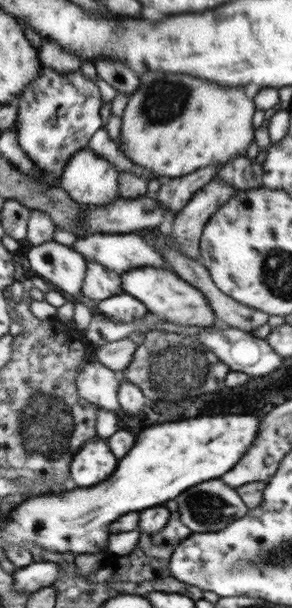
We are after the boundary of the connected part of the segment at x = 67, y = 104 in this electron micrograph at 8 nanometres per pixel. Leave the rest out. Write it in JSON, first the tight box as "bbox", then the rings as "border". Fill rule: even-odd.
{"bbox":[16,64,105,177],"border":[[[43,64],[38,81],[24,90],[16,104],[20,106],[17,126],[22,148],[41,168],[56,176],[62,177],[74,156],[88,148],[92,137],[105,127],[100,86],[86,78],[81,70],[62,75]]]}

